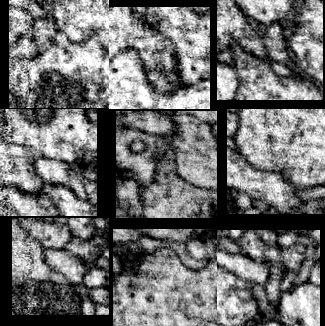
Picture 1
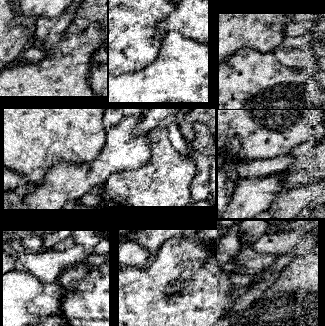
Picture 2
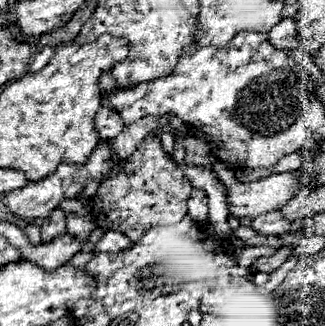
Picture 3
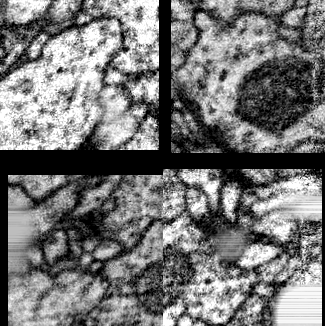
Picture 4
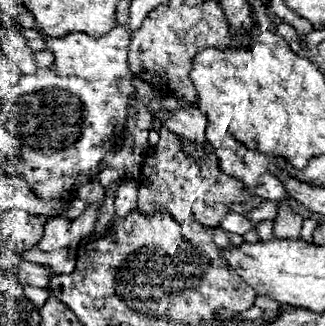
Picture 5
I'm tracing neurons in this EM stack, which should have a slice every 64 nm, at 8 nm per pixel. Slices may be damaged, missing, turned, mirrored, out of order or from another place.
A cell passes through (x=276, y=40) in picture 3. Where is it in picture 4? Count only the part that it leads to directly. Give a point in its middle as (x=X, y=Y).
(x=293, y=19)

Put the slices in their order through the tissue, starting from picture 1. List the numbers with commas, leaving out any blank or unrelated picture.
1, 2, 3, 4, 5

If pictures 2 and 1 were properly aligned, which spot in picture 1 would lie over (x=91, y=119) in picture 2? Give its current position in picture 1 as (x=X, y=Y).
(x=248, y=124)

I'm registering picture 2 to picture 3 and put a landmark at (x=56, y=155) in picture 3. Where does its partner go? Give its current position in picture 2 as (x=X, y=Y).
(x=61, y=149)

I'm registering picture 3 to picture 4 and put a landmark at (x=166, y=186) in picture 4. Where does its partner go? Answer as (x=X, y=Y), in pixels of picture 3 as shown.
(x=167, y=183)

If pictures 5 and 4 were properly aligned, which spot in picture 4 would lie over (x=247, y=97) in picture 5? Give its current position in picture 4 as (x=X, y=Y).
(x=74, y=96)

